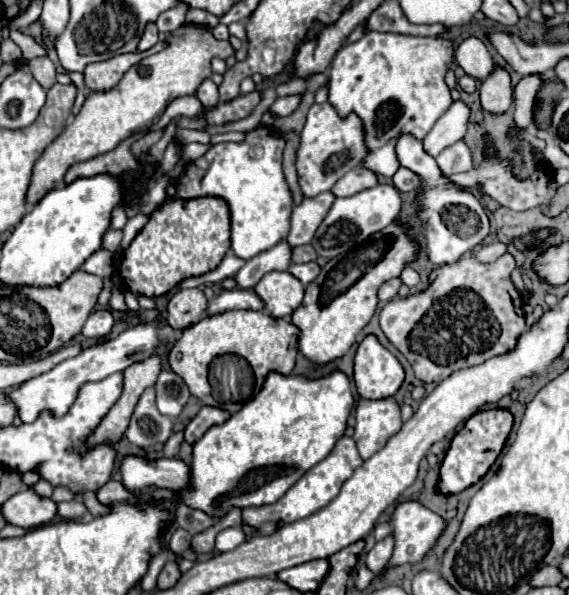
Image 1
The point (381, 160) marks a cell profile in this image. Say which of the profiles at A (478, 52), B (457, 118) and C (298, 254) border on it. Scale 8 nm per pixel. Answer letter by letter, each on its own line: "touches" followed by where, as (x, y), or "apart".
A: touches (453, 57)
B: touches (435, 121)
C: apart

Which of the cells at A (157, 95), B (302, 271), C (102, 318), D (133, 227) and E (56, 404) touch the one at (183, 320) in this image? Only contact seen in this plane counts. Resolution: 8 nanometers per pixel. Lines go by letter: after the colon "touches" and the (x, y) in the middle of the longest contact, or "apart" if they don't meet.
A: apart
B: apart
C: apart
D: apart
E: touches (171, 327)

